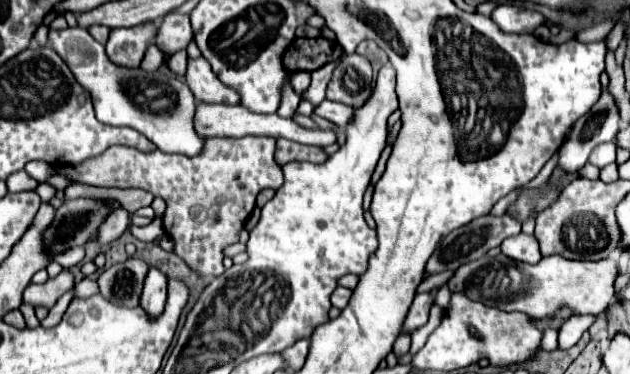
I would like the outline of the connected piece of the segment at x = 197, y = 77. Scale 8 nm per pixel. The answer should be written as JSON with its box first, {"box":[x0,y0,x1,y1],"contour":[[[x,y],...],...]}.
{"box":[185,57,239,105],"contour":[[[203,57],[189,59],[185,77],[187,77],[187,85],[197,101],[229,103],[229,105],[239,103],[239,93],[233,87],[219,81],[219,77],[211,71],[211,65]]]}

